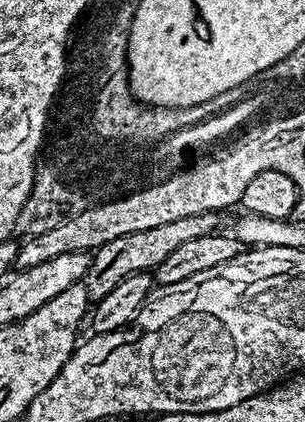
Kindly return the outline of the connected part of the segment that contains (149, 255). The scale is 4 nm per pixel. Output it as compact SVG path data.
M201 212L185 219L176 219L173 223L166 223L161 227L154 227L149 231L133 232L132 235L120 236L119 239L106 243L91 256L89 271L84 278L84 284L91 302L97 303L106 297L114 287L132 274L149 272L158 267L168 255L177 251L180 246L206 238L212 233L219 232L222 225L221 212Z

